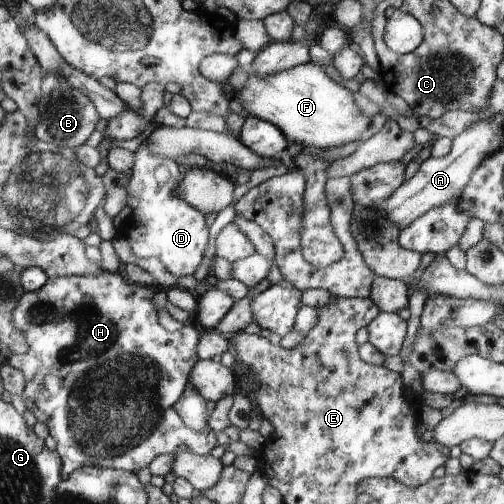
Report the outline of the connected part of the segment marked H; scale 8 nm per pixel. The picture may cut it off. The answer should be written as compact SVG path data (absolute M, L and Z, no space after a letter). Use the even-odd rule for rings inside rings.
M100 270L98 276L91 277L78 275L50 277L39 289L25 291L21 303L15 311L15 320L27 338L30 351L30 356L24 356L24 358L16 356L18 360L16 358L12 360L12 366L22 368L24 389L21 397L25 400L27 410L30 410L38 421L43 422L48 427L49 434L56 440L55 451L64 461L66 473L71 473L80 467L112 467L113 469L137 473L138 470L152 463L158 455L166 453L173 455L179 455L180 453L208 455L213 448L219 445L214 430L194 431L176 409L176 402L181 398L186 383L189 382L190 371L193 370L193 366L199 359L197 344L201 340L202 329L198 326L184 326L174 332L164 330L164 327L158 323L154 306L150 304L152 294L155 294L155 292L152 292L150 287L130 283L120 275Z

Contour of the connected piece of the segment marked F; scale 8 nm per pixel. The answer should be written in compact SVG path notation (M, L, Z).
M313 61L286 69L265 79L256 77L251 66L246 67L248 80L241 92L232 92L249 110L249 116L260 117L277 125L290 142L312 148L334 148L349 142L365 143L387 123L382 113L366 118L352 92L334 80Z

